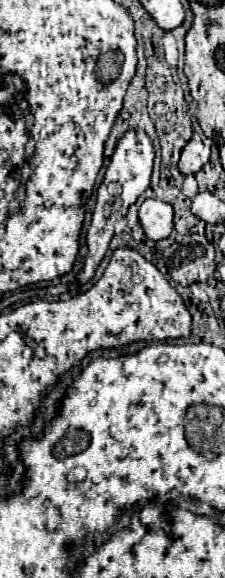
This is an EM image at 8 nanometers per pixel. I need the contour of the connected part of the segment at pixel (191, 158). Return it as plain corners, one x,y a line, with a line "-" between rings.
191,139
183,151
181,151
181,159
179,159
179,171
183,175
193,175
197,173
205,163
209,161
209,149
203,145
201,139

